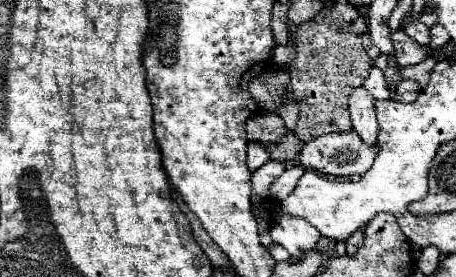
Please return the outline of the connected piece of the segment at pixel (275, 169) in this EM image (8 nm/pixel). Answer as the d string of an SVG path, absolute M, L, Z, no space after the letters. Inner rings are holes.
M269 161L263 167L259 167L257 171L253 171L251 177L251 201L253 203L263 203L269 197L269 187L271 183L285 171L285 165L279 161Z

